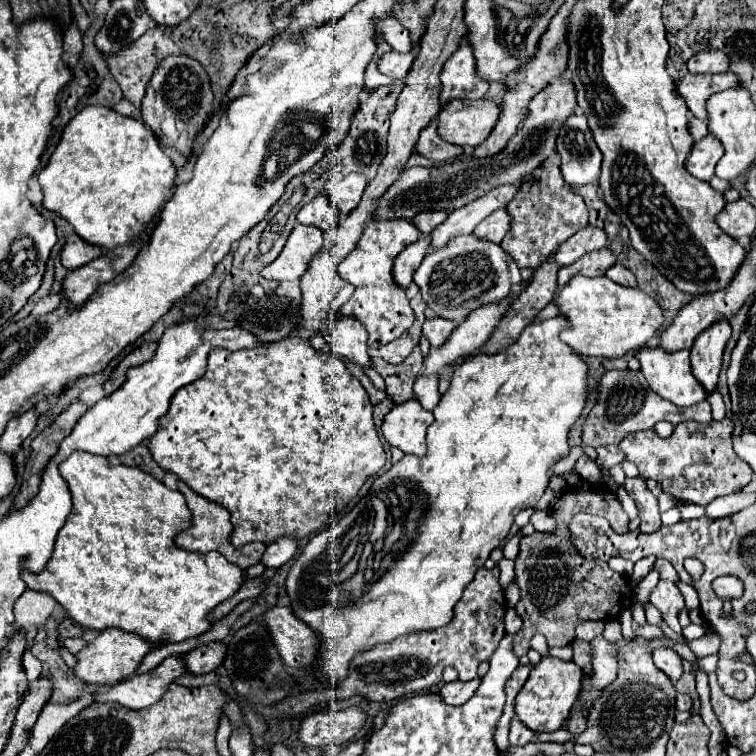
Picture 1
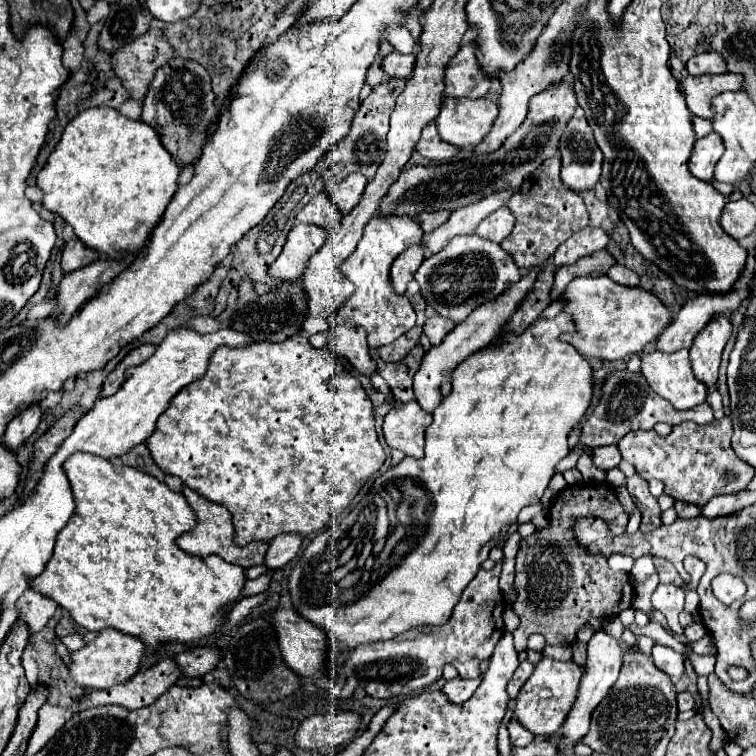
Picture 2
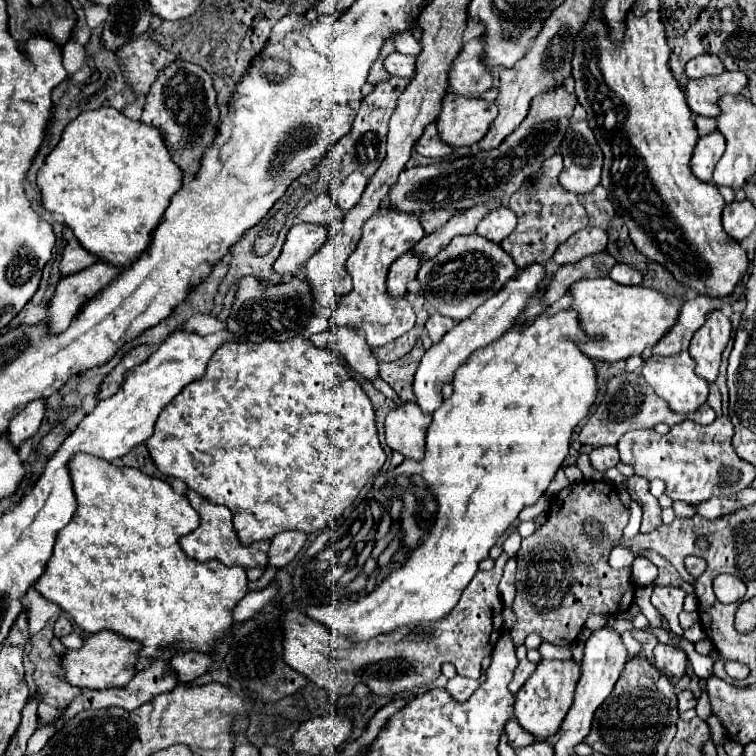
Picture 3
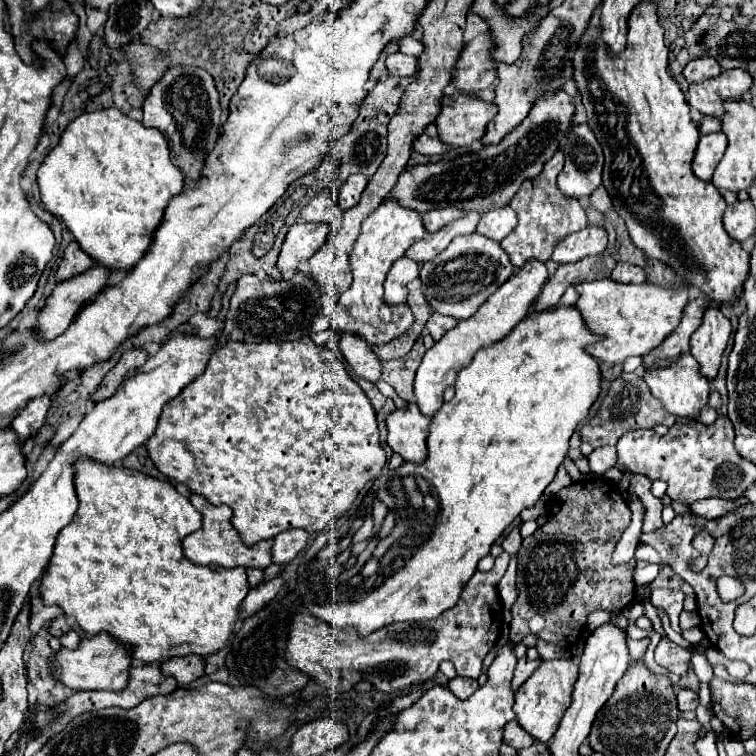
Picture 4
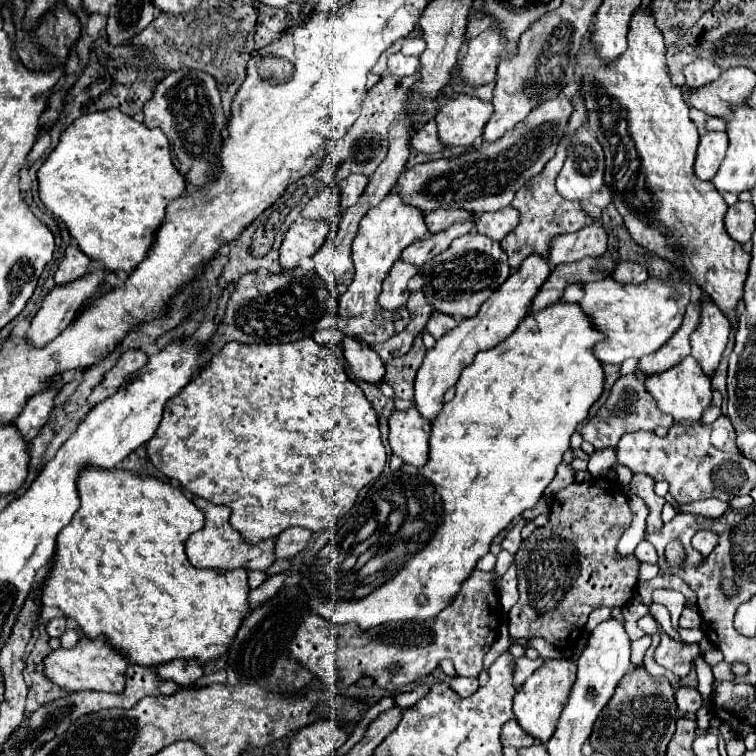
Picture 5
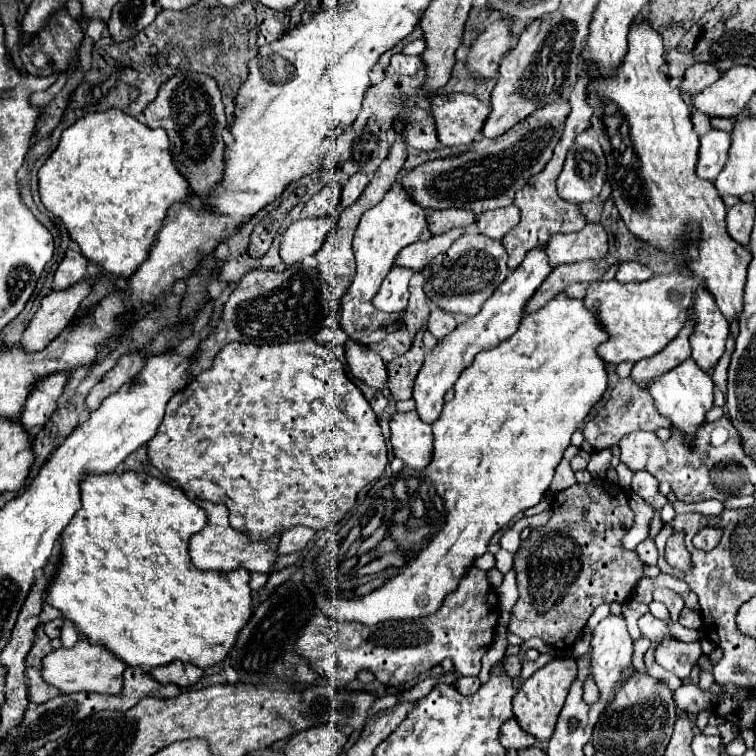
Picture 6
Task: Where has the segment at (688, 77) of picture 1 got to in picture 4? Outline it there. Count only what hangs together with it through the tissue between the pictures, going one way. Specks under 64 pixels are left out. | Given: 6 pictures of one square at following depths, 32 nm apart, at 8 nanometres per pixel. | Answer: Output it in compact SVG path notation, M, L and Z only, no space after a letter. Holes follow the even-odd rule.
M736 68L736 70L724 70L720 76L704 80L700 84L688 86L688 104L690 108L698 110L704 116L716 116L720 118L720 112L724 112L722 102L726 98L742 98L752 86L752 76L748 72Z

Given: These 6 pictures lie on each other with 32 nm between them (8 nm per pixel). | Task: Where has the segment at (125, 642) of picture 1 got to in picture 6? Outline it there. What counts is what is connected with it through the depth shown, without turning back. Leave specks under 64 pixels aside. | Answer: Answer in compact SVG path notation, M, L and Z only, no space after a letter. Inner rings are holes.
M78 640L78 644L70 650L58 648L50 652L42 660L42 676L48 684L56 686L58 690L72 694L72 692L100 692L100 694L118 694L122 690L122 674L126 664L116 658L110 650L102 644L92 644L88 640Z

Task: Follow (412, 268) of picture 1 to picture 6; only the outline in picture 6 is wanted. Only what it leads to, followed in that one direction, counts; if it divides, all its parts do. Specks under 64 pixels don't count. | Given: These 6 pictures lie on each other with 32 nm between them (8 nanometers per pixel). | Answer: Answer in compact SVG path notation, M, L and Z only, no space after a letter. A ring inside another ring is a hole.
M394 264L374 298L376 308L384 312L402 312L408 304L408 280L412 274L414 270Z

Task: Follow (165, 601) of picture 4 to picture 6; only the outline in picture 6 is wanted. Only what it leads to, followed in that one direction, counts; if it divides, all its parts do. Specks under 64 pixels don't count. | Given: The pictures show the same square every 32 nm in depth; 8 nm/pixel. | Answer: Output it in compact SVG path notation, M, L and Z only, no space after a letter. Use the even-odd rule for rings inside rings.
M122 472L122 474L88 474L80 482L80 494L82 494L82 508L76 512L76 516L70 520L70 524L64 528L64 534L60 534L60 564L56 568L56 576L50 580L46 588L44 602L58 608L64 618L72 620L80 632L88 636L90 642L106 646L110 652L114 652L120 660L124 660L130 666L144 666L144 668L156 668L170 664L172 660L184 660L192 662L200 668L208 668L218 664L236 642L236 636L240 628L248 622L248 616L252 616L252 590L248 586L250 574L244 568L232 570L232 572L216 572L216 570L198 570L188 560L188 540L194 532L200 532L206 526L206 512L200 510L196 502L192 502L180 488L174 488L154 476L138 474L138 472Z

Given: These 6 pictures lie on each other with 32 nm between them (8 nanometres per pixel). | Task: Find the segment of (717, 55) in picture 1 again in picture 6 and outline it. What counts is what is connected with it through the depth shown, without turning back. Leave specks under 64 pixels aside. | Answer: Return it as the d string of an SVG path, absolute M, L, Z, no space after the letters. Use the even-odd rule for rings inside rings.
M696 62L696 64L692 64L692 66L686 70L684 82L682 82L680 90L692 96L694 92L700 92L700 88L706 88L708 84L716 82L718 78L720 78L720 70L718 70L714 64Z

